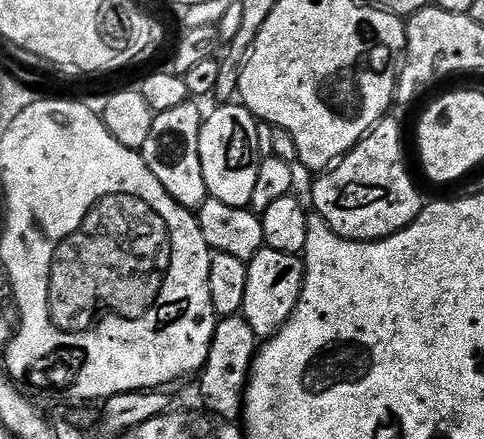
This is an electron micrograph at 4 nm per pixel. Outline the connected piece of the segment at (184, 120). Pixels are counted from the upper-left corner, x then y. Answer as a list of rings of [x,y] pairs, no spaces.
[[[192,100],[183,102],[171,111],[156,114],[147,141],[139,150],[151,175],[163,183],[163,187],[184,209],[197,211],[210,198],[207,183],[203,179],[203,163],[199,163],[199,131],[203,120],[200,104]]]

